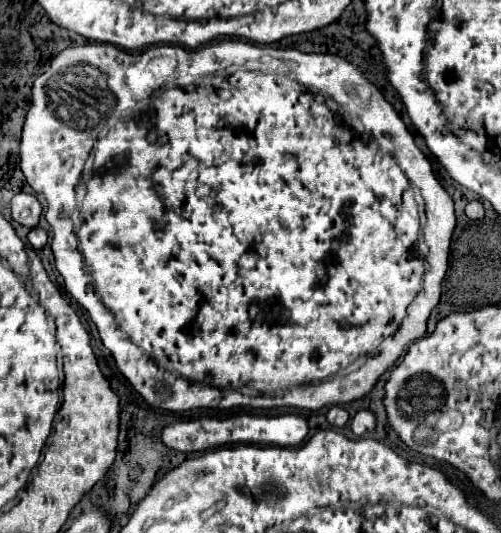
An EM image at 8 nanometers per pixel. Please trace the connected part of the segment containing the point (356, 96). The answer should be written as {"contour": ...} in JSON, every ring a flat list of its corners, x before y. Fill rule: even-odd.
{"contour":[[219,42,219,44,209,44,205,48,199,48,199,50,189,50,189,48,183,48,177,44,161,44,161,46,151,46,151,48,145,48,137,54,133,52,125,52,117,46,111,46,111,44,83,44,83,46,75,46,75,48,67,48,63,52,59,52,53,62,51,62,51,68,41,74,37,80,35,80,35,86,33,86,33,104,31,104,31,110,27,114,27,120,25,120,25,126,23,126,23,136,21,136,21,170,29,182,29,186,41,194,47,202,47,212,45,212,45,218,49,226,51,226,51,232,53,232,53,242,51,242,51,248,53,248,53,254,55,254,55,266,57,266,57,272,63,276,63,282,65,282,65,290,69,292,69,296,81,306,85,308,89,314,95,314,97,318,97,300,103,300,103,304,107,308,111,308,111,314,113,316,107,316,107,324,103,324,103,320,95,320,95,326,99,336,102,340,105,348,111,350,115,362,117,362,117,368,121,374,125,377,128,383,145,398,145,402,149,406,155,406,155,408,163,408,163,410,171,410,171,412,183,412,187,410,193,410,193,408,219,408,219,409,231,409,235,407,239,408,272,408,280,406,298,407,300,409,316,411,319,408,325,407,325,404,329,406,343,405,347,402,353,402,361,396,365,396,373,386,375,382,379,380,379,376,395,362,393,356,401,356,403,348,407,344,411,344,413,340,421,338,427,330,427,318,431,314,431,310,439,304,439,298,441,298,441,280,445,278,447,272,447,258,449,258,449,246,451,246,451,234,453,234,453,228,455,228,455,214,453,214,453,200,449,198,449,194,443,190,443,186,437,182,435,174,433,174,433,168,429,164,429,160,425,158,425,154,413,144,413,136,411,132,407,130,407,126,403,124,403,120,398,112,393,110,393,106,383,98,383,94,363,78,363,74,359,72,359,68,355,68,353,64,341,60,339,56,329,56,329,54,303,54,303,52,297,52,293,48,277,48,270,45,255,46,255,44,249,44,249,42],[121,172,123,176,131,176,131,180,147,180,147,182,125,182,121,180],[241,390,257,390,259,394,243,394]]}

